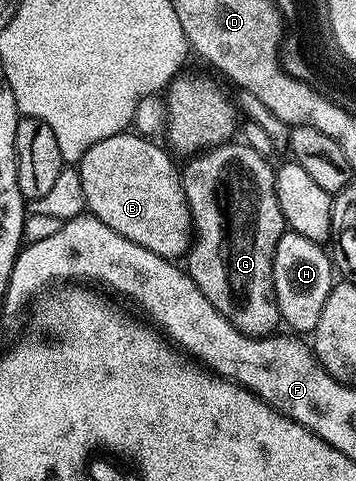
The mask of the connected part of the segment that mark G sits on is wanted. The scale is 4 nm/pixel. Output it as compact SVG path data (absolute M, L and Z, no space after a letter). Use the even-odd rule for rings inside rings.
M242 141L220 143L217 147L192 154L188 159L191 160L187 164L182 164L181 178L187 208L191 211L193 242L185 256L185 270L197 289L201 289L205 297L209 297L209 305L221 312L237 330L246 335L270 335L278 328L275 326L280 326L281 323L273 285L273 257L277 241L281 241L285 230L281 205L275 196L275 172L272 164L267 164L268 160L264 155ZM227 195L243 195L239 199L240 204L235 203L231 207L235 215L223 215L231 203ZM247 195L259 195L259 215L239 215L243 207L251 203Z

